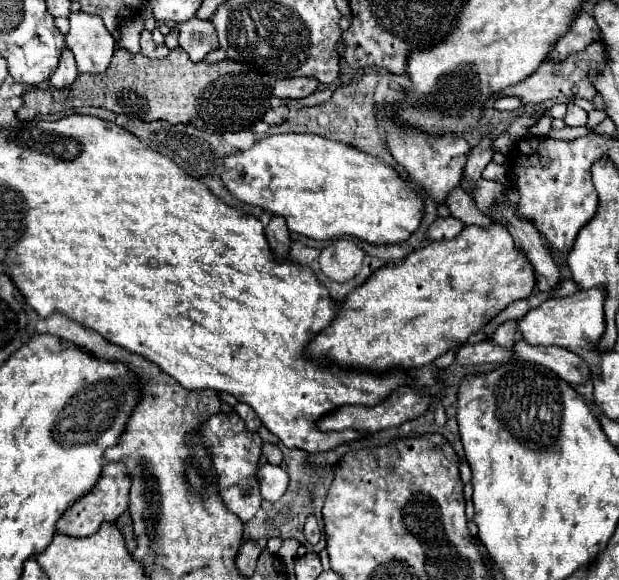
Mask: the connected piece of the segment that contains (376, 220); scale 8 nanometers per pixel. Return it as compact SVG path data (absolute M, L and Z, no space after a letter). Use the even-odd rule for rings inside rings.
M271 135L267 139L257 141L251 149L239 151L233 157L227 157L223 183L243 203L257 205L267 209L273 215L285 217L289 229L293 233L305 235L309 239L327 241L335 237L357 237L371 245L393 245L407 241L421 225L425 215L423 199L409 185L407 179L399 177L399 173L385 165L381 159L357 151L351 145L331 141L319 135Z

